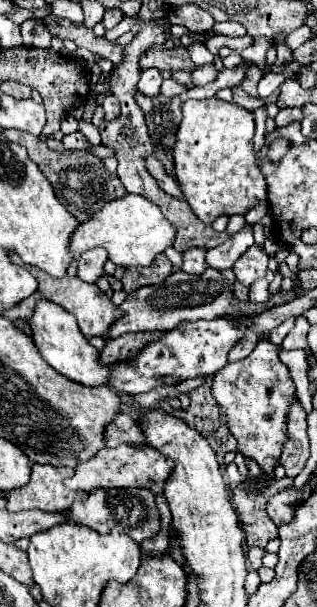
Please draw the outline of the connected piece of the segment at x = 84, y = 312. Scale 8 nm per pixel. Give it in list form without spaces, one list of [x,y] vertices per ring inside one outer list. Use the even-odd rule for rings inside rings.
[[[32,269],[32,273],[34,273],[36,281],[38,281],[38,291],[40,291],[48,301],[52,301],[52,303],[64,307],[68,313],[72,313],[72,315],[76,317],[78,327],[80,327],[80,331],[84,333],[86,339],[90,339],[90,337],[102,337],[102,339],[108,341],[108,335],[106,335],[108,329],[110,329],[112,323],[114,323],[116,319],[120,319],[124,313],[122,313],[120,307],[116,307],[116,305],[108,299],[106,293],[102,293],[96,285],[90,285],[90,283],[80,281],[78,277],[72,277],[72,279],[70,279],[70,277],[54,279],[54,277],[46,275],[44,271],[38,271],[38,269]]]

